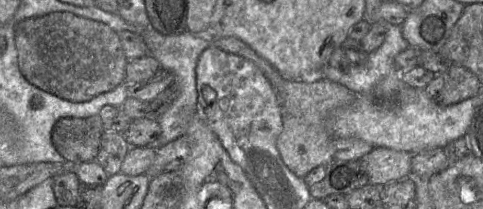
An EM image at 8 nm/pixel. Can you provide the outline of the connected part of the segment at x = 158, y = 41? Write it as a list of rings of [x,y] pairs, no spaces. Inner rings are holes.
[[[147,29],[145,40],[148,44],[148,51],[150,55],[159,61],[162,70],[169,71],[174,75],[174,86],[177,91],[177,97],[172,106],[158,120],[162,133],[154,143],[150,144],[153,145],[153,148],[161,148],[183,137],[196,116],[198,98],[196,66],[201,53],[212,45],[212,39],[215,38],[210,37],[208,34],[191,34],[185,31],[176,36],[164,36],[152,29]]]

